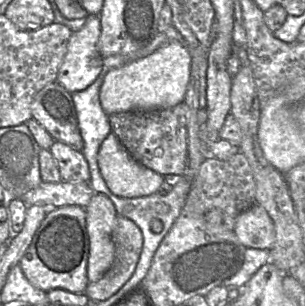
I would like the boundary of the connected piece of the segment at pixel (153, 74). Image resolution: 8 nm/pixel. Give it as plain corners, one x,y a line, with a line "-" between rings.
170,40
152,54
110,70
100,87
99,100
107,115
170,108
184,101
190,80
189,50
181,42

